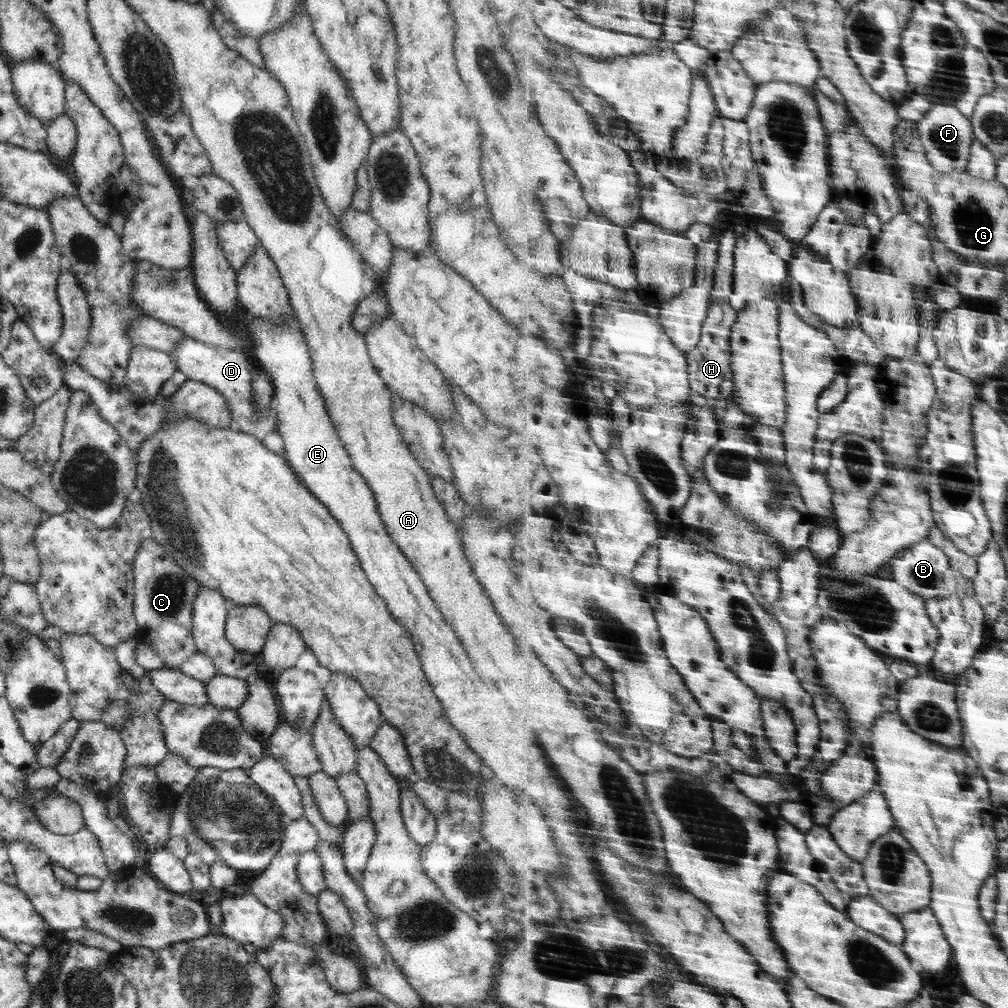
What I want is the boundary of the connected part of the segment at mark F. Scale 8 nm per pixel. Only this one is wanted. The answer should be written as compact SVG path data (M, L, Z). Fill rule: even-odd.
M935 104L935 107L919 122L927 157L936 170L942 173L964 172L968 170L975 143L975 128L968 116L964 116L956 106Z

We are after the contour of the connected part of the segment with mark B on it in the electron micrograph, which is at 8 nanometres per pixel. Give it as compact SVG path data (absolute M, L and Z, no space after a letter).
M930 539L909 546L905 552L892 561L894 578L900 583L918 592L928 601L954 595L964 597L977 596L977 590L973 579L968 578L959 570L955 570L952 559L948 553L935 545Z

